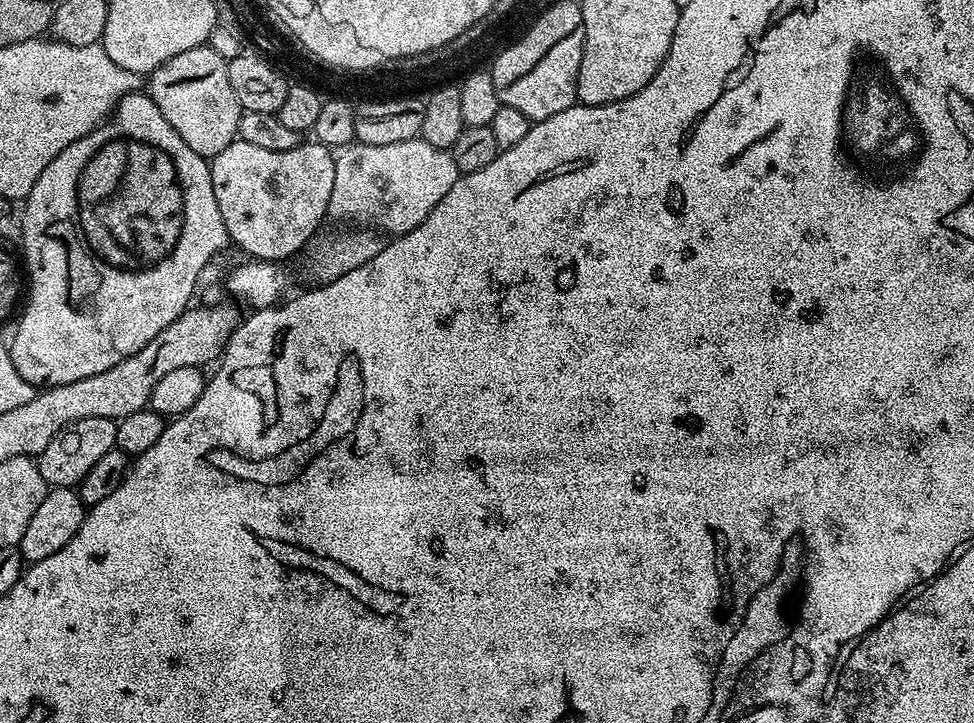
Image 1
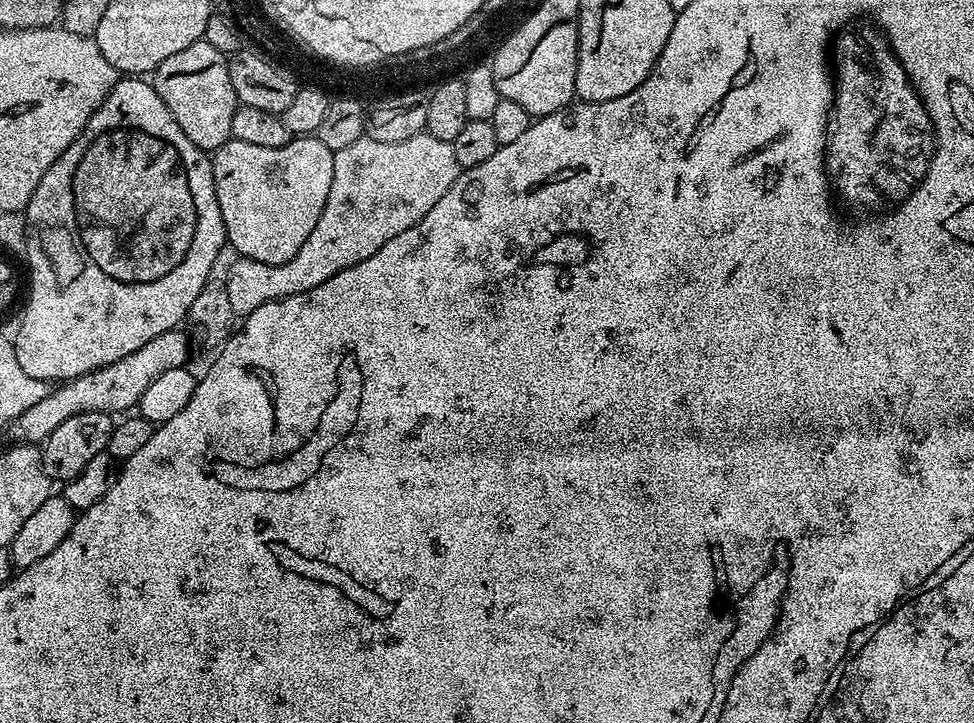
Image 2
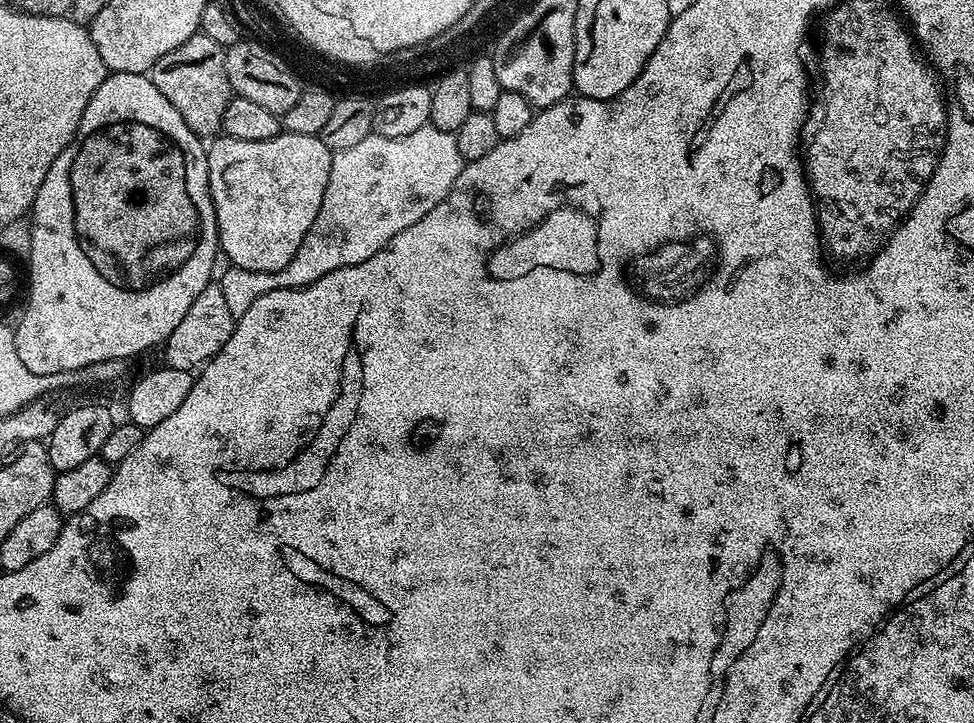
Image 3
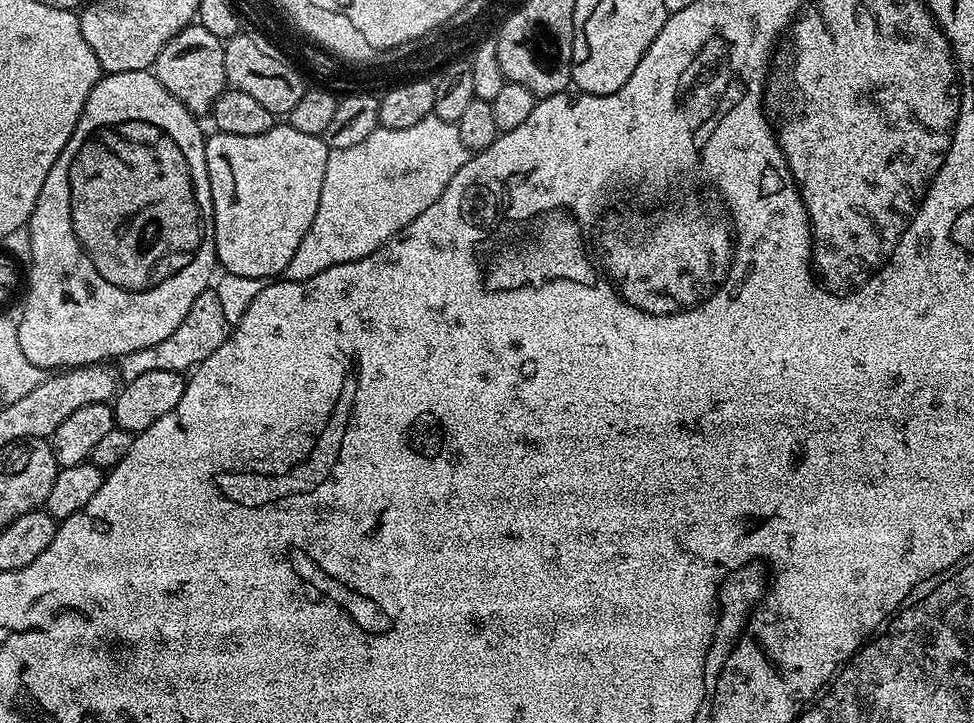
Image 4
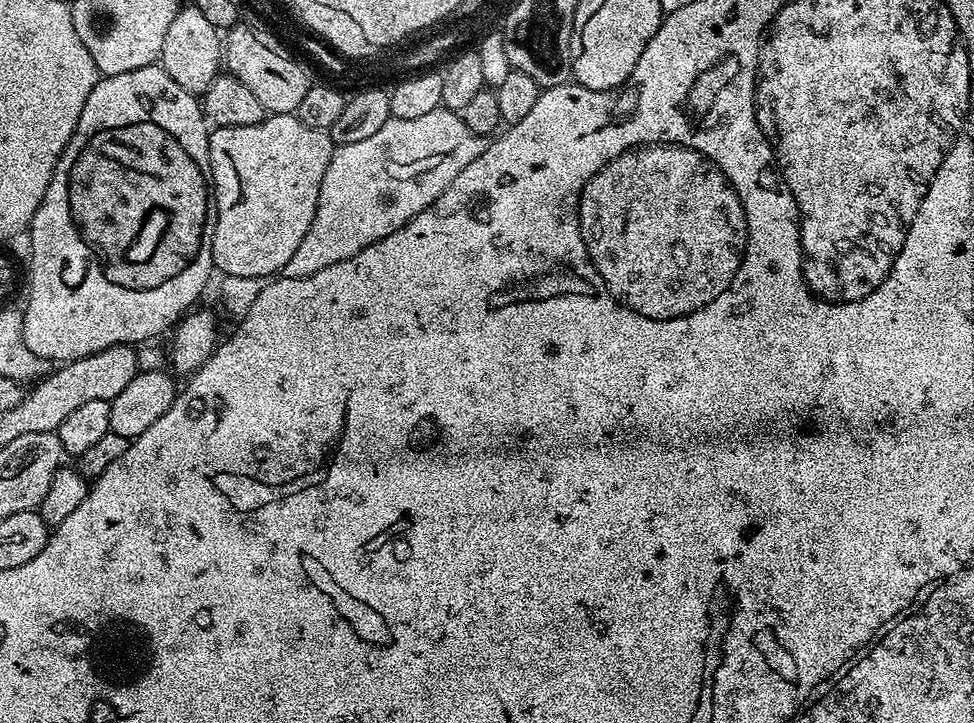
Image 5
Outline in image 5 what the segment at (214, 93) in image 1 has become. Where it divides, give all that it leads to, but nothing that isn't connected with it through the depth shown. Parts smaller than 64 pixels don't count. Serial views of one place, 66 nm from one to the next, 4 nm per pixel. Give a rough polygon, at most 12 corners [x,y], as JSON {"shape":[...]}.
{"shape":[[183,5],[166,30],[160,65],[202,94],[221,73],[223,39]]}

